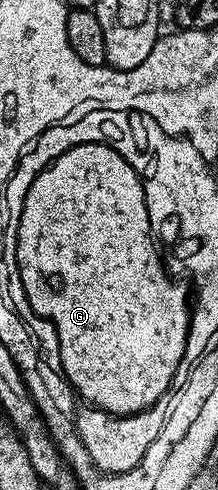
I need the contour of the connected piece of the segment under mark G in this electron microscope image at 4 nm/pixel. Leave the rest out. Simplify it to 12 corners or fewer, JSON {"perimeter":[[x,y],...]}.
{"perimeter":[[132,160],[29,185],[21,282],[62,374],[115,416],[181,370],[192,300]]}

